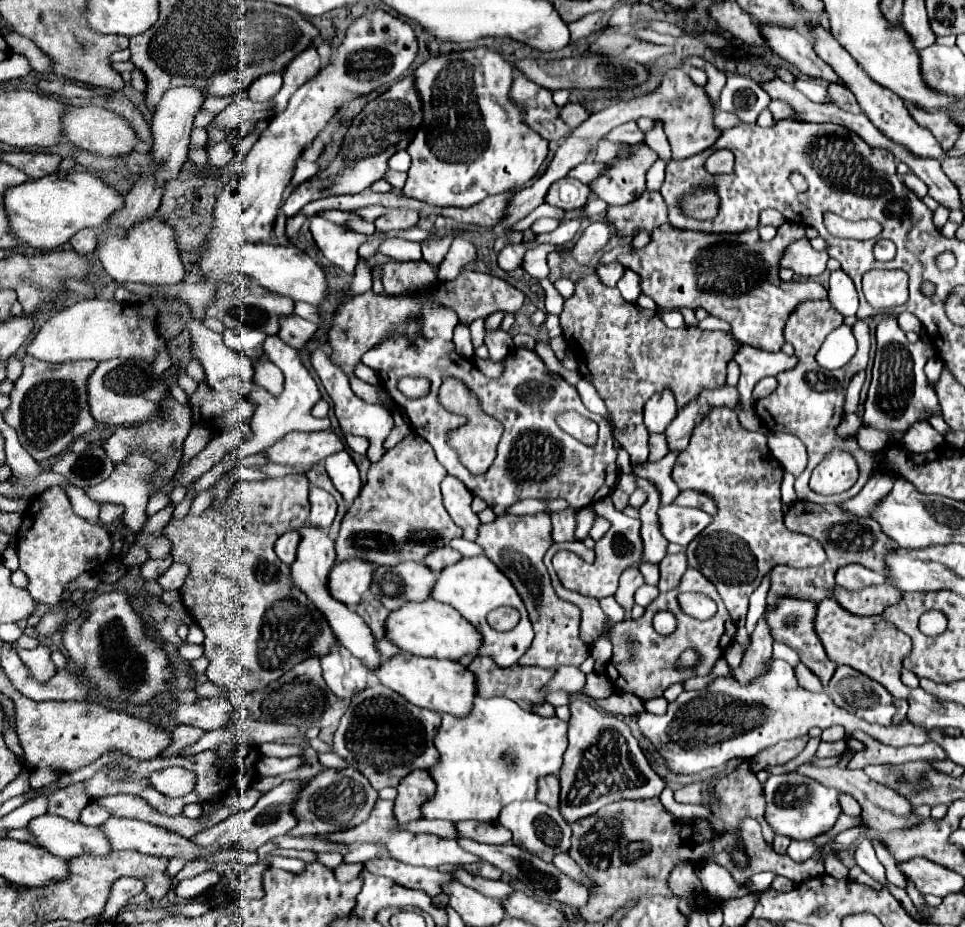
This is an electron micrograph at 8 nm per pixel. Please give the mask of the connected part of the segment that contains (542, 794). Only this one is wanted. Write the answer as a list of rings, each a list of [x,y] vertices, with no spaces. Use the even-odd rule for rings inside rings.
[[[545,776],[539,780],[537,800],[551,808],[559,808],[559,778],[557,776]]]

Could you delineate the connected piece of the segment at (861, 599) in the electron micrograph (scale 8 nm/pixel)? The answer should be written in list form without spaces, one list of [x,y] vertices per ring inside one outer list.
[[[883,584],[883,586],[871,586],[859,592],[849,592],[843,588],[835,588],[833,598],[843,602],[843,606],[859,616],[865,614],[881,614],[885,608],[897,604],[903,598],[903,592],[899,592],[899,588],[891,586],[891,584]]]

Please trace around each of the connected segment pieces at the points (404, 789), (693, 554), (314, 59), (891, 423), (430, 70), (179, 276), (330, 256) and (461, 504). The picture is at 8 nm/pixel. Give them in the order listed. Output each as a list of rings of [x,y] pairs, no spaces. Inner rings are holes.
[[[413,770],[407,774],[401,784],[397,786],[397,800],[395,800],[395,816],[399,824],[407,824],[411,820],[421,818],[421,802],[435,796],[435,780],[427,770]]]
[[[717,408],[711,410],[705,420],[693,430],[689,446],[679,454],[675,466],[673,466],[673,480],[679,488],[693,488],[707,492],[719,506],[717,516],[713,522],[705,528],[703,534],[699,534],[687,548],[687,562],[691,568],[699,570],[705,578],[709,578],[723,604],[727,606],[733,622],[743,620],[747,616],[749,608],[749,596],[753,590],[761,584],[763,576],[777,564],[787,564],[793,568],[805,568],[805,566],[819,566],[825,562],[825,550],[821,542],[815,542],[815,538],[793,532],[785,528],[783,524],[783,512],[781,506],[781,480],[783,480],[783,466],[771,456],[767,446],[769,432],[751,432],[745,430],[737,416],[731,414],[729,408]]]
[[[315,44],[307,50],[303,50],[303,54],[299,54],[299,58],[295,58],[295,62],[291,62],[291,66],[287,66],[287,70],[283,72],[283,86],[279,90],[279,94],[271,100],[273,102],[273,114],[279,114],[287,108],[287,102],[291,98],[291,94],[303,86],[307,80],[311,80],[313,76],[317,76],[321,70],[321,62],[319,62],[319,54]]]
[[[885,316],[877,326],[877,354],[873,364],[873,380],[865,400],[863,422],[869,428],[883,432],[907,432],[919,420],[929,420],[933,414],[939,414],[939,400],[929,384],[923,366],[935,354],[933,344],[929,342],[909,342],[905,332],[899,328],[895,316]]]
[[[495,50],[443,54],[421,64],[415,76],[423,100],[423,126],[407,148],[413,164],[405,196],[429,206],[465,208],[491,194],[523,188],[537,174],[549,152],[547,140],[521,122],[519,106],[509,100],[513,68]]]
[[[151,218],[147,222],[141,222],[133,226],[127,234],[113,234],[105,238],[103,246],[97,250],[99,260],[107,274],[117,280],[117,282],[141,282],[141,284],[151,284],[151,286],[161,286],[169,284],[175,286],[183,282],[185,270],[179,258],[179,250],[175,244],[175,234],[173,228],[161,222],[159,218]]]
[[[321,216],[311,218],[311,234],[323,252],[323,256],[335,266],[343,268],[347,274],[355,272],[357,266],[357,250],[367,242],[365,234],[349,230],[345,226],[333,224]]]
[[[445,476],[441,482],[441,494],[443,494],[443,504],[447,512],[451,514],[453,522],[465,530],[463,538],[465,540],[475,540],[479,532],[479,518],[471,510],[473,496],[469,490],[463,486],[463,482],[455,476]]]

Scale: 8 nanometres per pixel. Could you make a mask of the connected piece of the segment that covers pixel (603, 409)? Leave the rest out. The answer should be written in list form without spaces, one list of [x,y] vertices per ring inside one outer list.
[[[581,380],[581,382],[577,384],[577,390],[579,390],[581,400],[583,400],[583,404],[587,406],[587,410],[589,410],[589,412],[593,412],[593,414],[603,416],[603,418],[609,422],[609,428],[611,428],[611,432],[613,432],[615,428],[613,428],[613,422],[611,422],[609,410],[607,410],[607,406],[605,406],[603,398],[599,398],[599,394],[597,394],[595,386],[591,386],[591,382],[587,382],[587,380]]]

